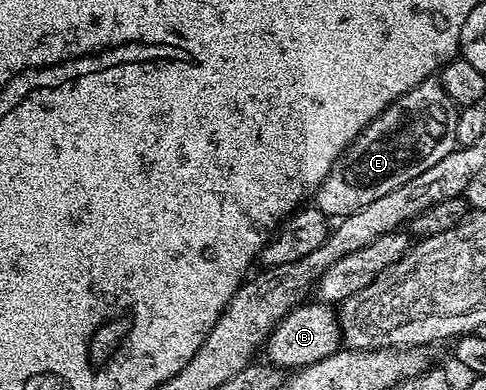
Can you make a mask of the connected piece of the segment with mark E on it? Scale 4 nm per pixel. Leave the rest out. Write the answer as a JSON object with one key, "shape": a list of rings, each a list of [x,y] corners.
{"shape":[[[438,79],[423,80],[413,86],[413,90],[401,94],[401,98],[397,98],[385,111],[377,114],[377,118],[373,118],[373,122],[369,122],[369,126],[365,126],[361,134],[357,134],[355,141],[339,155],[327,177],[318,184],[313,193],[314,207],[320,208],[328,218],[342,218],[369,206],[369,202],[377,202],[377,198],[389,194],[389,190],[405,186],[409,178],[417,178],[417,174],[429,170],[429,166],[437,166],[437,162],[441,162],[445,154],[455,151],[457,147],[456,115],[457,105],[452,102],[451,95],[444,90]]]}

